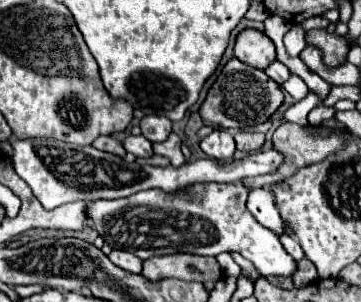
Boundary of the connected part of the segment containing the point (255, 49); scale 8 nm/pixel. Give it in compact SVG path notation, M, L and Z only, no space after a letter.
M243 30L235 40L233 54L243 64L265 70L275 60L275 44L259 30Z

